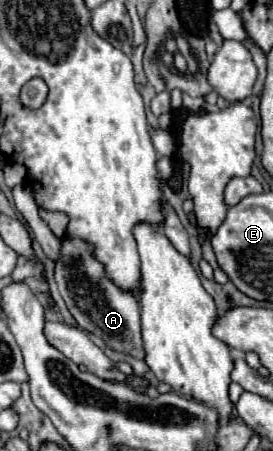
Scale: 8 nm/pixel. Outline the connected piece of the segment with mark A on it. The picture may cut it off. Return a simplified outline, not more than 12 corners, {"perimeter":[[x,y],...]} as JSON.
{"perimeter":[[63,238],[55,282],[71,316],[115,352],[145,358],[137,294],[93,244]]}

